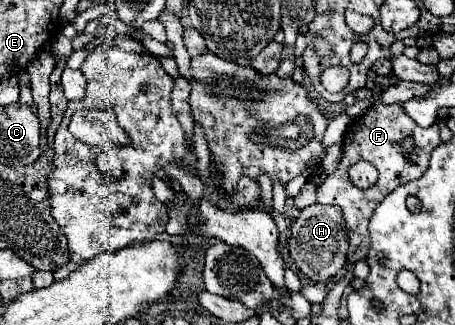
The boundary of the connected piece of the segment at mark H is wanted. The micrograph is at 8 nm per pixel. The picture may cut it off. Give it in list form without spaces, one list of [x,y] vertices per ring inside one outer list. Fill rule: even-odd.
[[[312,204],[300,212],[296,222],[292,222],[290,232],[292,234],[288,240],[288,248],[296,270],[314,284],[324,284],[336,278],[336,272],[344,266],[348,252],[348,234],[344,230],[344,218],[340,214],[340,208]]]

